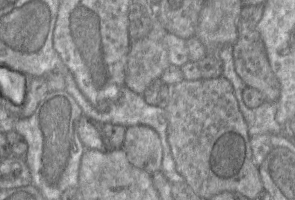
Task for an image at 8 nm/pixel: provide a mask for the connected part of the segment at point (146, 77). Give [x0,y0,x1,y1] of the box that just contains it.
[125,16,170,95]

